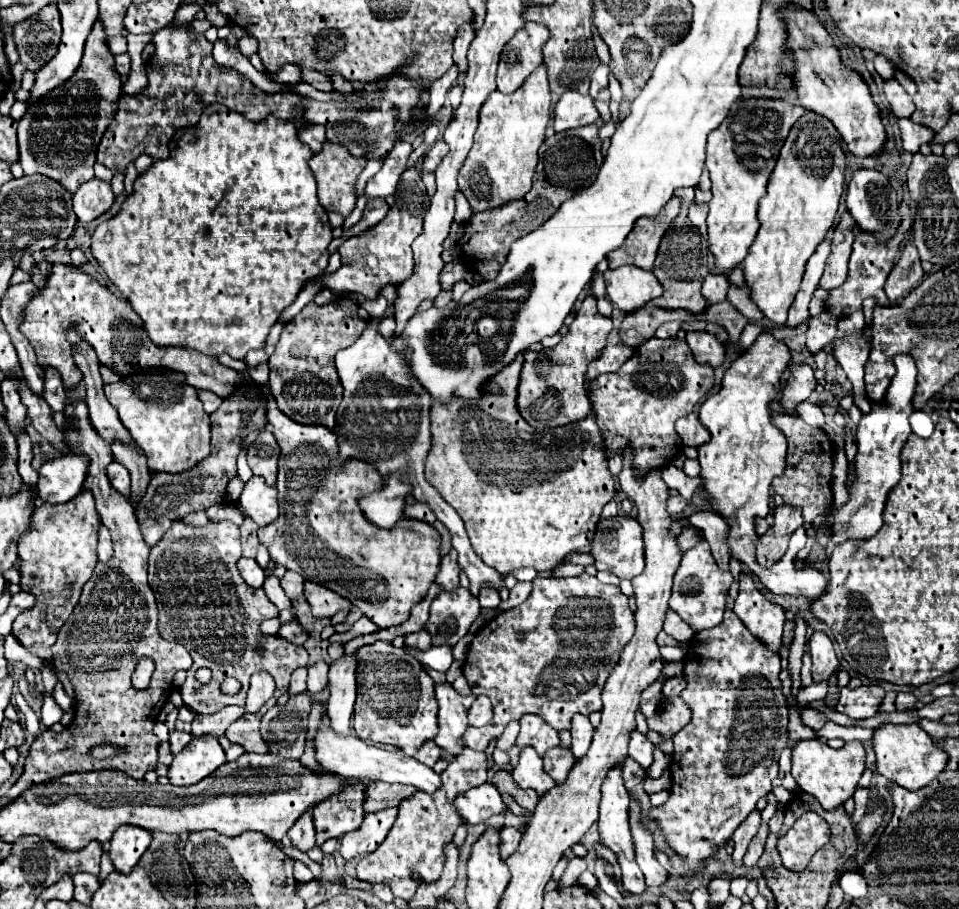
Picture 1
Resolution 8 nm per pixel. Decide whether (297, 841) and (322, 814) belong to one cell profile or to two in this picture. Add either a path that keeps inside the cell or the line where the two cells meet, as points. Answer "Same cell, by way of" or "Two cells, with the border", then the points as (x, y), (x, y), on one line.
Two cells, with the border (313, 808), (312, 820), (314, 821), (315, 826), (316, 845)

